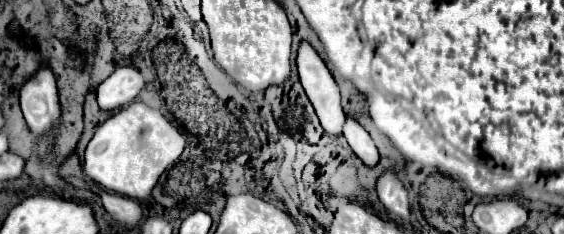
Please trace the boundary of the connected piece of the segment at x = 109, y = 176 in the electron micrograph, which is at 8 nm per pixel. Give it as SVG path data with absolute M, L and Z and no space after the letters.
M133 102L121 108L121 112L113 114L95 132L85 150L85 174L101 184L107 192L143 200L151 194L159 176L175 164L175 160L185 150L185 144L185 134L173 126L169 118L143 102Z

